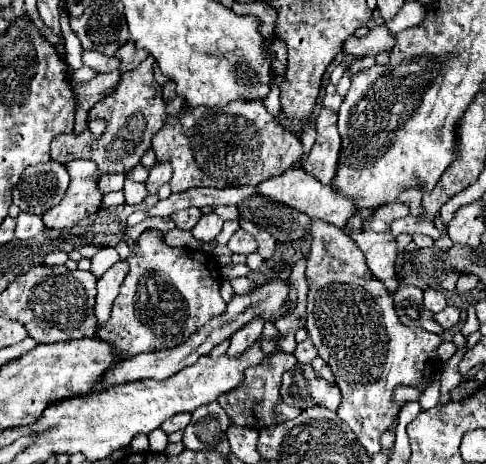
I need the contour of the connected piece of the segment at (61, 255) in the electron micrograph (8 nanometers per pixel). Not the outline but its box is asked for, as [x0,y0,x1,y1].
[44,250,68,266]

